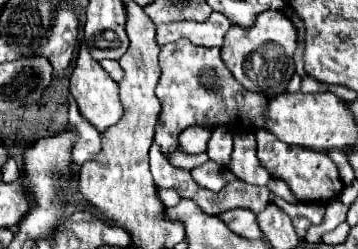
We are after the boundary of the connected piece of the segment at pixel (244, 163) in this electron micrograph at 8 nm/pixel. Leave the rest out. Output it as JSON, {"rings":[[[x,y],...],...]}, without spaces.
{"rings":[[[239,132],[233,136],[233,154],[229,170],[243,182],[265,186],[271,176],[261,166],[255,156],[255,134],[253,132]]]}

